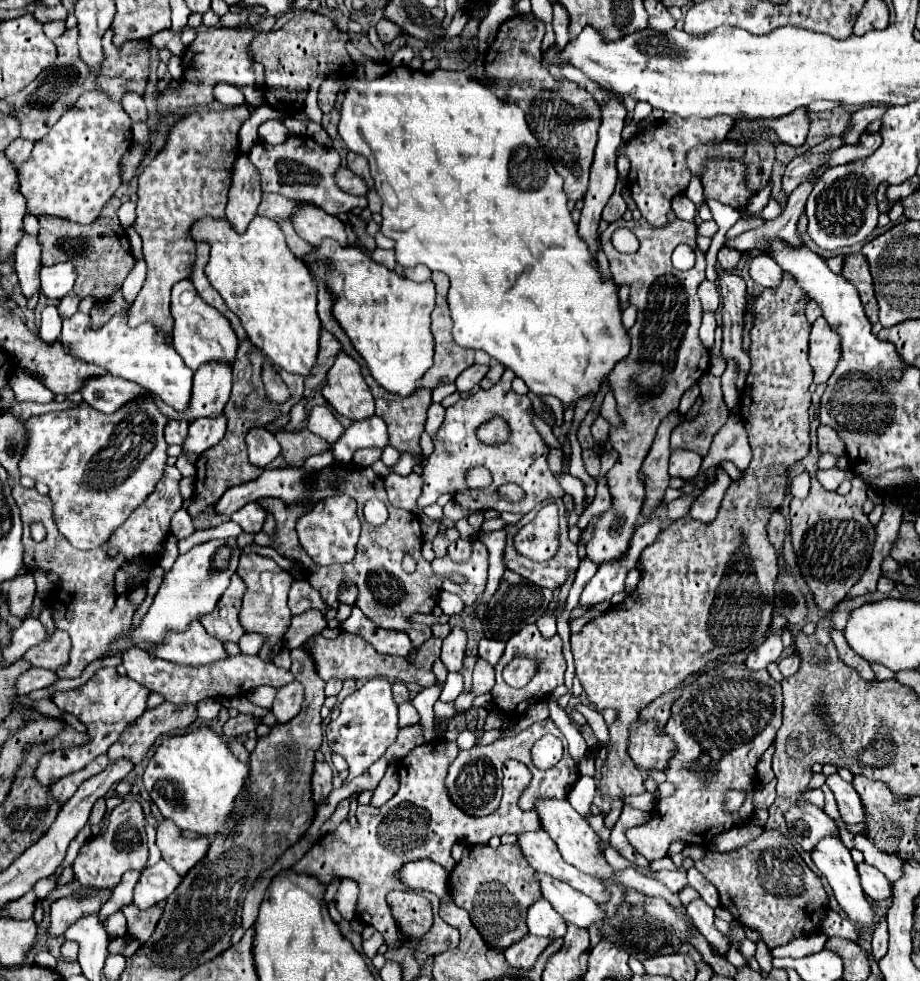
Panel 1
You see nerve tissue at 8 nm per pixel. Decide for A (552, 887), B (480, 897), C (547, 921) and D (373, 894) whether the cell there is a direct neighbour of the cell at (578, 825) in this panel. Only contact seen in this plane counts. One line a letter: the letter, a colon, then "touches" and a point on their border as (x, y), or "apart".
A: apart
B: apart
C: apart
D: touches (538, 818)

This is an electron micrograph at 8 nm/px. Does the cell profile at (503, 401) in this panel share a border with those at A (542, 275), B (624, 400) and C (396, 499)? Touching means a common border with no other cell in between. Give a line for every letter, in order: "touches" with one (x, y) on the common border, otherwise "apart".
A: touches (511, 369)
B: apart
C: touches (420, 493)

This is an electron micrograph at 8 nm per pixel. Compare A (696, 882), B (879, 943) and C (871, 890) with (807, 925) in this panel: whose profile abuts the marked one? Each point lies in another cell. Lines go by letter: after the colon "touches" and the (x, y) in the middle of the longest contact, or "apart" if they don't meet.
A: touches (709, 883)
B: apart
C: apart

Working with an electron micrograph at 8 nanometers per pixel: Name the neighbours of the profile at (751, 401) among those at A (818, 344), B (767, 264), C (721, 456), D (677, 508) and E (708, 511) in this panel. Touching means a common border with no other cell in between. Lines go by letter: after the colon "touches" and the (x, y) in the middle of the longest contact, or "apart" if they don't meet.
A: touches (808, 353)
B: touches (778, 285)
C: touches (748, 442)
D: touches (681, 517)
E: touches (717, 512)

